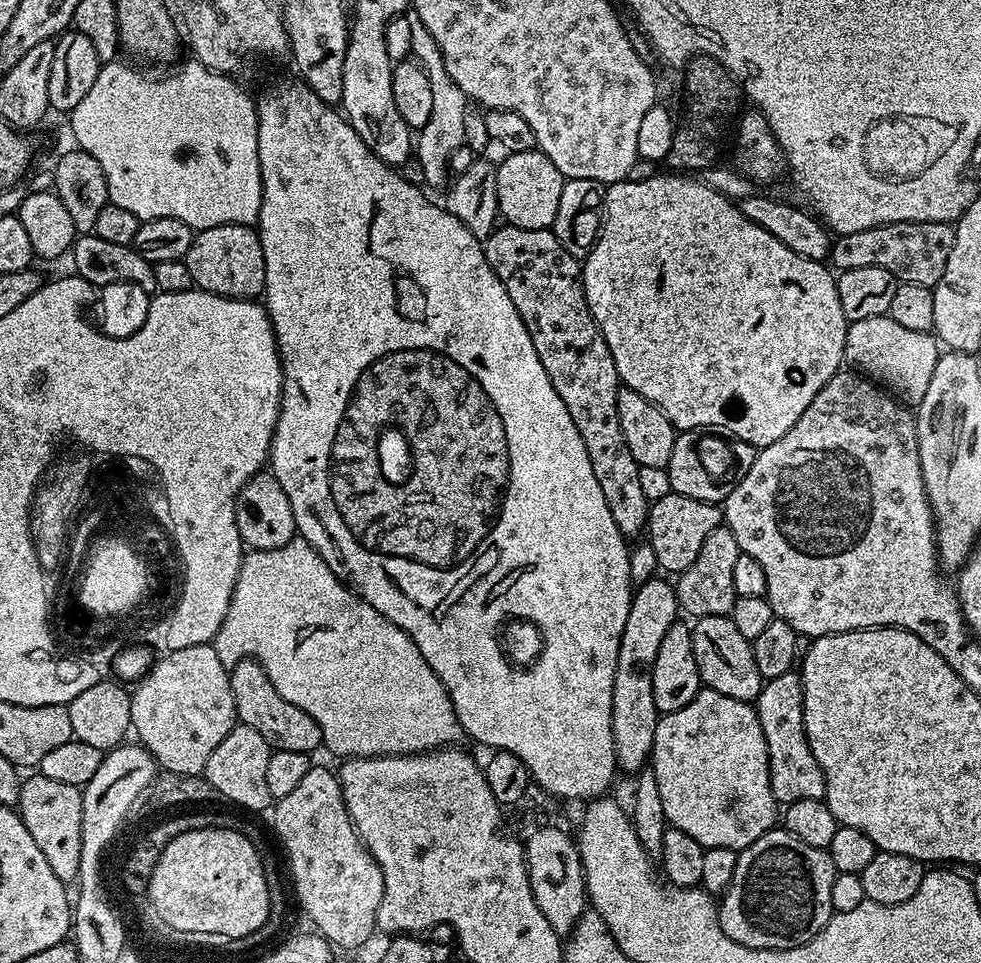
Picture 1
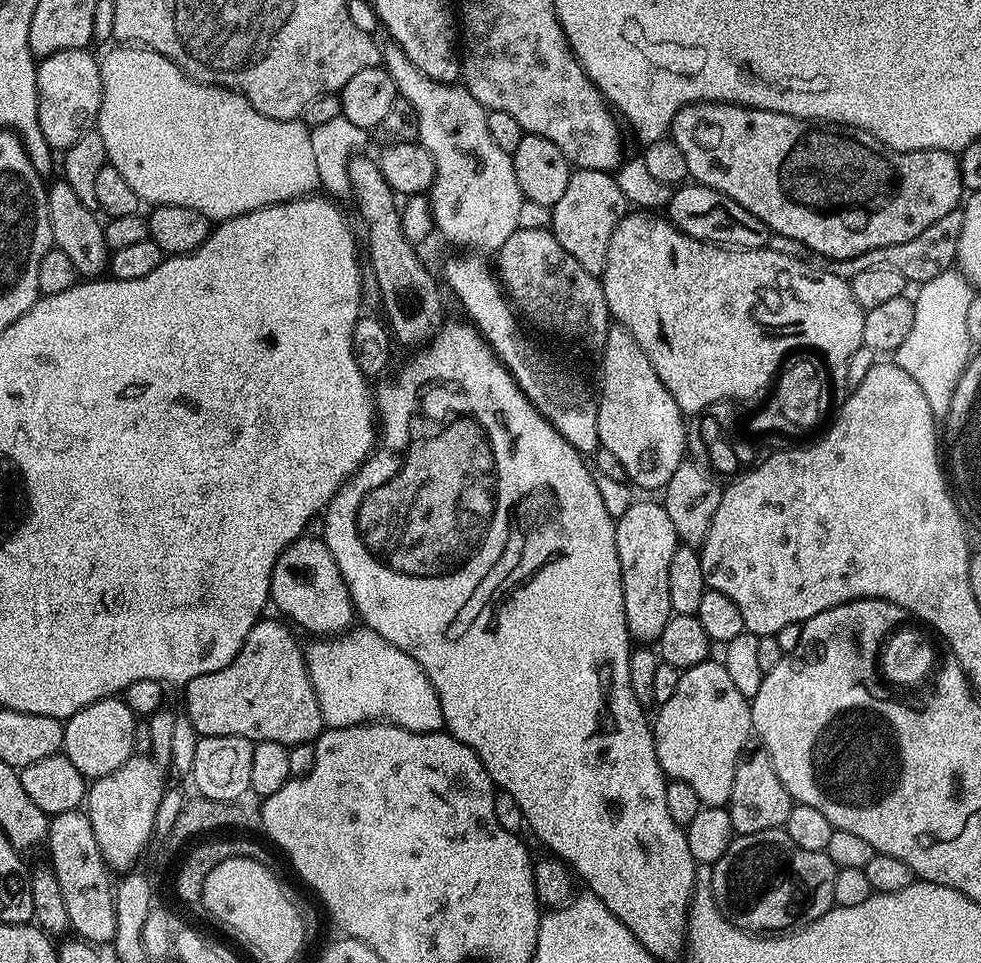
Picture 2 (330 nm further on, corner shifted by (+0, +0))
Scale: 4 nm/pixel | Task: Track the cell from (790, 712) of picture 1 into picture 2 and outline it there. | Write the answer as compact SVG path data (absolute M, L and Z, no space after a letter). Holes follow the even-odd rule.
M763 746L757 752L745 751L734 770L734 786L730 786L730 798L727 810L730 814L732 830L736 836L758 834L762 830L783 828L786 818L790 818L790 810L794 801L792 795L782 786L782 778L774 770L774 762L770 762L770 754Z

